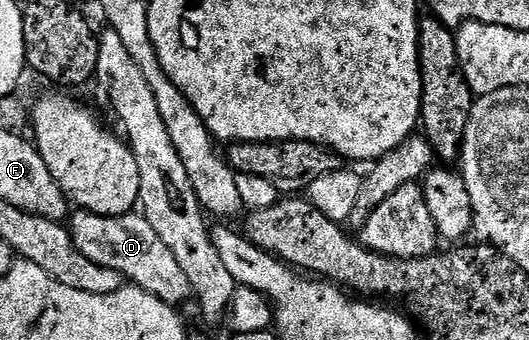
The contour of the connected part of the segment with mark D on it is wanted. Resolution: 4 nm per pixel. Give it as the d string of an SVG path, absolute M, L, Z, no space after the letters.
M85 210L75 213L69 217L68 227L72 242L76 242L76 250L80 250L84 258L96 262L101 268L116 270L134 288L148 290L148 294L160 298L165 304L182 306L186 299L191 299L192 289L184 270L180 270L180 262L176 262L172 250L160 242L160 234L152 230L145 216L101 216Z

